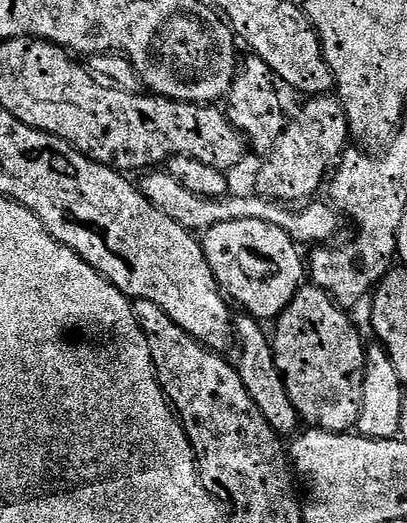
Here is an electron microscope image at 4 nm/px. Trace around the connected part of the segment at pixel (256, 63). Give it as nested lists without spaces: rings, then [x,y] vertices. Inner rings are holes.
[[[251,53],[238,62],[236,77],[225,98],[226,119],[245,139],[250,150],[259,155],[266,155],[273,150],[289,123],[275,85],[277,79],[273,71],[261,58]]]

